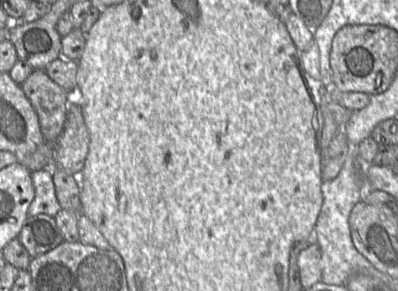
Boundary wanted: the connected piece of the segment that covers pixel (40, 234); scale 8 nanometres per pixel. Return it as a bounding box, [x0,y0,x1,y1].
[17,214,64,259]

